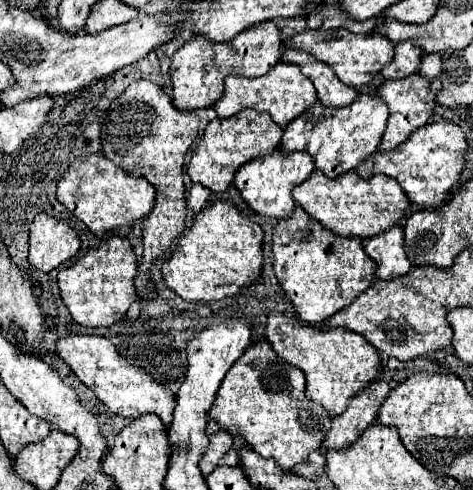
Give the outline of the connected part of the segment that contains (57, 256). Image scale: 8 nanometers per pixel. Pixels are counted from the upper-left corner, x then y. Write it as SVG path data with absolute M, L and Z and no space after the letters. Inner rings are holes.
M39 213L31 223L29 233L29 263L43 273L59 267L77 255L81 241L65 223L47 213Z

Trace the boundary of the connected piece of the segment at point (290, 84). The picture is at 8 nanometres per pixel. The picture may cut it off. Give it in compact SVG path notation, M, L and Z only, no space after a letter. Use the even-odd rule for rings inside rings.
M279 61L263 77L255 77L255 79L247 79L247 77L241 77L241 75L229 75L229 77L225 77L223 95L213 105L213 109L217 111L219 117L231 117L231 115L235 115L241 109L267 111L279 127L285 127L289 121L293 121L295 117L299 117L315 101L317 101L317 93L315 93L313 83L309 81L309 77L305 77L297 69L297 65Z

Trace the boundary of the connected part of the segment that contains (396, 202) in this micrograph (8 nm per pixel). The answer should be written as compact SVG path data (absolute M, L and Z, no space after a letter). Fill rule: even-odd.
M313 171L303 183L293 187L293 199L299 203L313 219L331 229L337 235L347 237L373 237L393 227L403 219L409 199L401 185L387 175L373 175L369 179L359 177L355 171L343 173L337 179L329 179L321 171Z

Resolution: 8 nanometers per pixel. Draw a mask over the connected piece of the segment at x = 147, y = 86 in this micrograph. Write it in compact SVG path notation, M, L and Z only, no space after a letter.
M133 81L121 97L117 97L105 111L101 123L101 147L109 157L129 175L145 177L155 187L155 205L147 217L143 217L143 261L135 277L139 297L151 297L153 285L149 283L151 261L161 257L185 229L185 185L183 185L183 161L187 149L193 145L199 133L199 117L193 111L179 111L171 97L151 81Z

